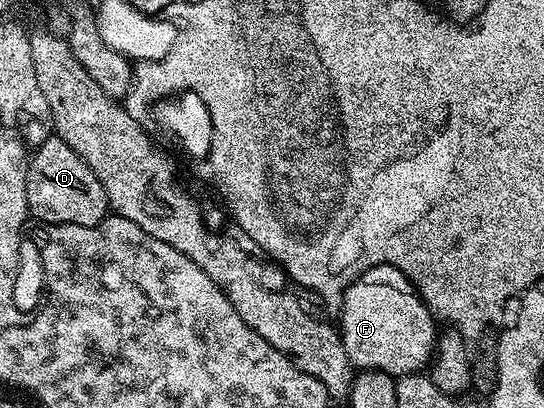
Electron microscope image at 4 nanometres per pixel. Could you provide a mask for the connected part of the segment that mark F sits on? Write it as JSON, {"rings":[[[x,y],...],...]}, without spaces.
{"rings":[[[380,264],[374,268],[364,269],[360,277],[345,289],[339,315],[341,315],[341,324],[339,323],[341,341],[354,369],[386,372],[388,376],[394,378],[411,376],[428,369],[433,359],[433,350],[437,346],[439,328],[433,325],[435,317],[429,311],[428,303],[410,287],[401,271],[395,266]]]}

